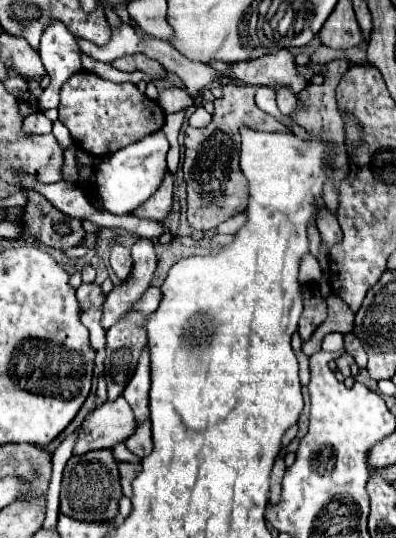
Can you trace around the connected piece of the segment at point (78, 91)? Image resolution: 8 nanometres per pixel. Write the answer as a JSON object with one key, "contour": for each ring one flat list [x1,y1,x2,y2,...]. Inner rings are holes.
{"contour":[[79,71,65,81,58,113,59,121,69,129,73,143,95,157,111,155,149,133,159,131,165,123,165,113,157,101,141,95,135,83,113,83,89,71]]}

